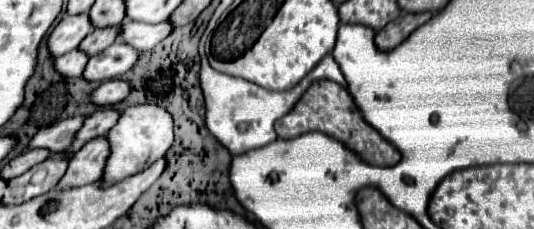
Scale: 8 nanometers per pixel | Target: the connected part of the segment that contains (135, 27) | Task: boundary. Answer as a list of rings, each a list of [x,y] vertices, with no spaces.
[[[165,20],[159,24],[125,22],[121,30],[121,40],[139,52],[147,52],[147,50],[153,50],[163,38],[167,38],[171,30],[173,30],[171,20]]]

